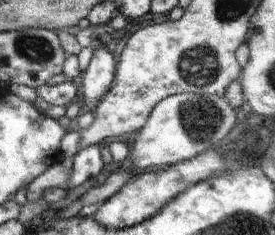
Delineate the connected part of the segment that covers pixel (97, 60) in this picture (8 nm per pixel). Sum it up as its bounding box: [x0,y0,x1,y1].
[79,43,117,110]

